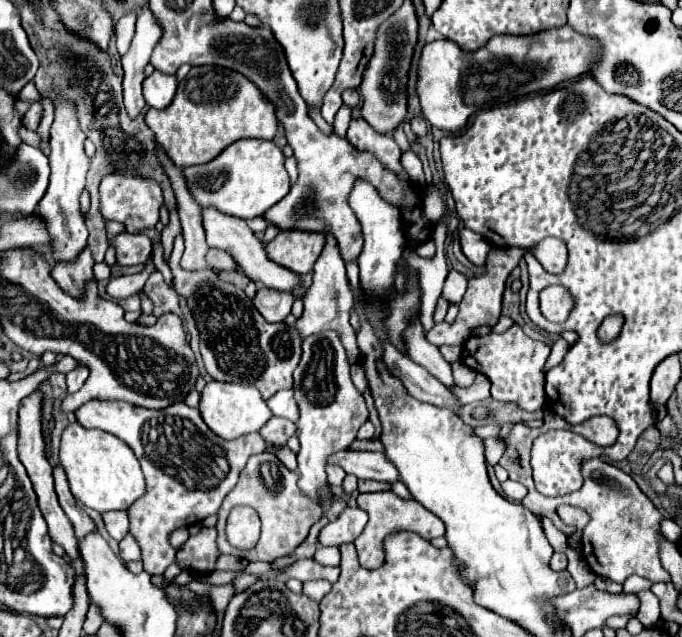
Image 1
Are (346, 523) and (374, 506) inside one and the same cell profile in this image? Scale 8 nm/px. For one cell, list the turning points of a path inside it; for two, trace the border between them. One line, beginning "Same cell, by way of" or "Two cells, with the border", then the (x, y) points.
Two cells, with the border (354, 544), (354, 541), (362, 534), (366, 523), (369, 521), (368, 514), (358, 506)

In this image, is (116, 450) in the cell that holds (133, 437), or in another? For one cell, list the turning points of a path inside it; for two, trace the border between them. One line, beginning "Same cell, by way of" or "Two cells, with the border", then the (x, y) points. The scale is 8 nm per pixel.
Two cells, with the border (85, 427), (88, 429), (101, 429), (105, 431), (105, 434), (111, 433), (124, 441), (132, 449), (136, 459), (140, 462), (146, 478)

